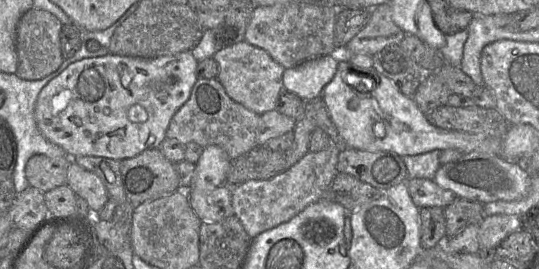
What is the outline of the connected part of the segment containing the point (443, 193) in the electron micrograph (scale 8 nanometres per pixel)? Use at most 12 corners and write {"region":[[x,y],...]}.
{"region":[[433,179],[406,182],[418,208],[445,208],[456,198]]}

